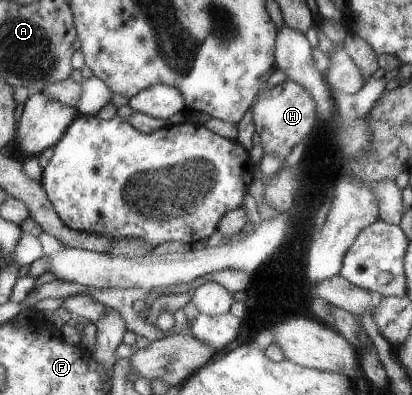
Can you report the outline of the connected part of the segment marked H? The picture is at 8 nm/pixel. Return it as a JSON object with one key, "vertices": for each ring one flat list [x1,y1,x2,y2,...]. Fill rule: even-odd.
{"vertices":[[291,79,274,87,262,87,251,107,252,121,256,133,260,135,263,153,279,157,284,161,295,145,314,134,315,126,318,123,313,95]]}

